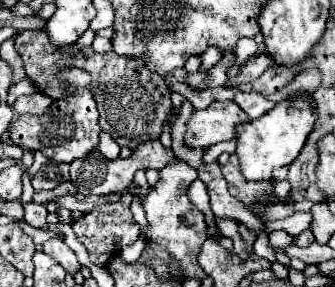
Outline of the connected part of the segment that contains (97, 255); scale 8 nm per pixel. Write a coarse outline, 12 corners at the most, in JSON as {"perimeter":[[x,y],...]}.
{"perimeter":[[132,196],[72,222],[90,262],[104,266],[138,240]]}

